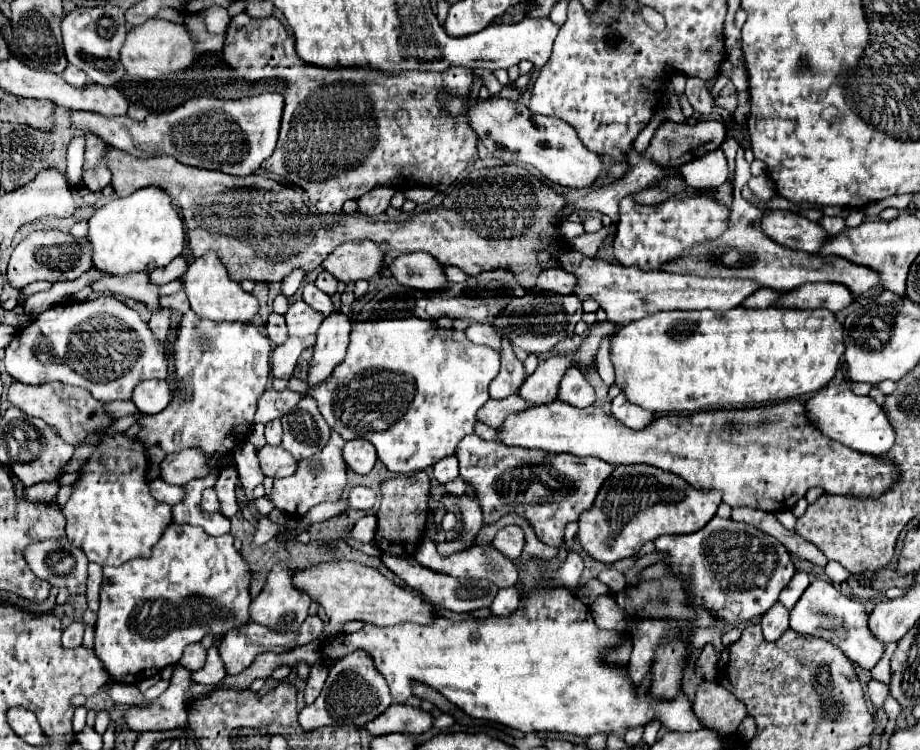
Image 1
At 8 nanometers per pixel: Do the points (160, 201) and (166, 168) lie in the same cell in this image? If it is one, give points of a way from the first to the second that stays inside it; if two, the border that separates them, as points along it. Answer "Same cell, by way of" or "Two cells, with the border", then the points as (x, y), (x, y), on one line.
Two cells, with the border (134, 193), (137, 189), (148, 186), (167, 190), (167, 193), (171, 196), (172, 204), (175, 205), (182, 219)

